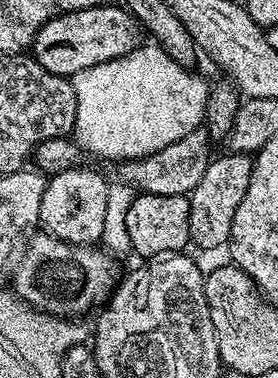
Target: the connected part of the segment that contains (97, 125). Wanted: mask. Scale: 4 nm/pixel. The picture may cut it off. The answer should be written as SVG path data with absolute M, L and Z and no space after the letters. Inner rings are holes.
M157 44L150 45L138 45L125 56L71 75L71 87L77 96L73 138L88 155L112 158L113 163L120 164L128 159L147 157L204 125L209 82L198 78L194 69L181 65Z

